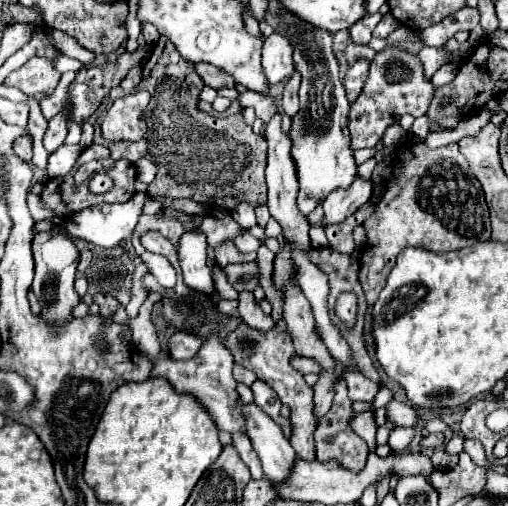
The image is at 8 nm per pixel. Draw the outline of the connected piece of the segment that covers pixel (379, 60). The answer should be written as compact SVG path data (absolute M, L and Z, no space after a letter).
M396 46L378 52L376 58L370 62L370 74L360 96L350 106L350 122L348 122L350 136L352 136L350 148L352 150L374 148L382 138L384 130L392 122L398 122L402 114L424 116L430 104L432 92L434 92L434 86L424 78L422 66L416 56L406 54Z

